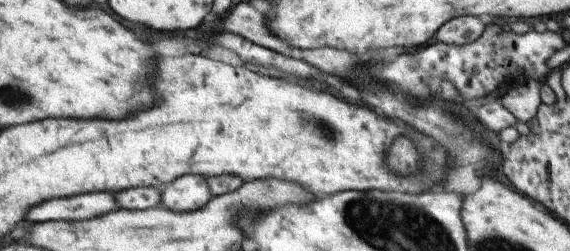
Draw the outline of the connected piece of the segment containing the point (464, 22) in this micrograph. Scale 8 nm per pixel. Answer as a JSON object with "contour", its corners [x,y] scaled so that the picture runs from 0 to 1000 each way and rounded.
{"contour":[[[816,64],[816,72],[795,72],[788,88],[781,88],[767,127],[763,151],[777,175],[825,175],[844,143],[847,96],[840,88],[840,72],[830,64]]]}

